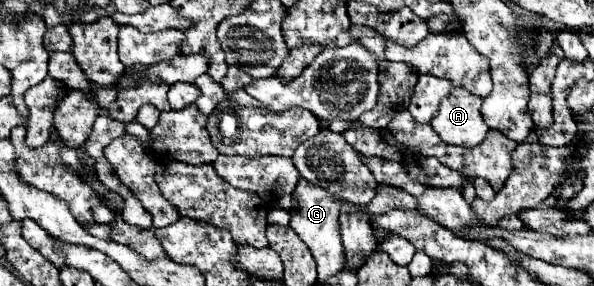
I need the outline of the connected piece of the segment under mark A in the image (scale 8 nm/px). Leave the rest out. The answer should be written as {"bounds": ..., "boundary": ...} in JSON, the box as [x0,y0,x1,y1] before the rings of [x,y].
{"bounds":[430,87,488,147],"boundary":[[[456,87],[440,101],[438,113],[432,117],[430,125],[448,145],[476,147],[488,133],[488,125],[480,115],[480,105],[480,97],[468,95],[468,91]]]}

